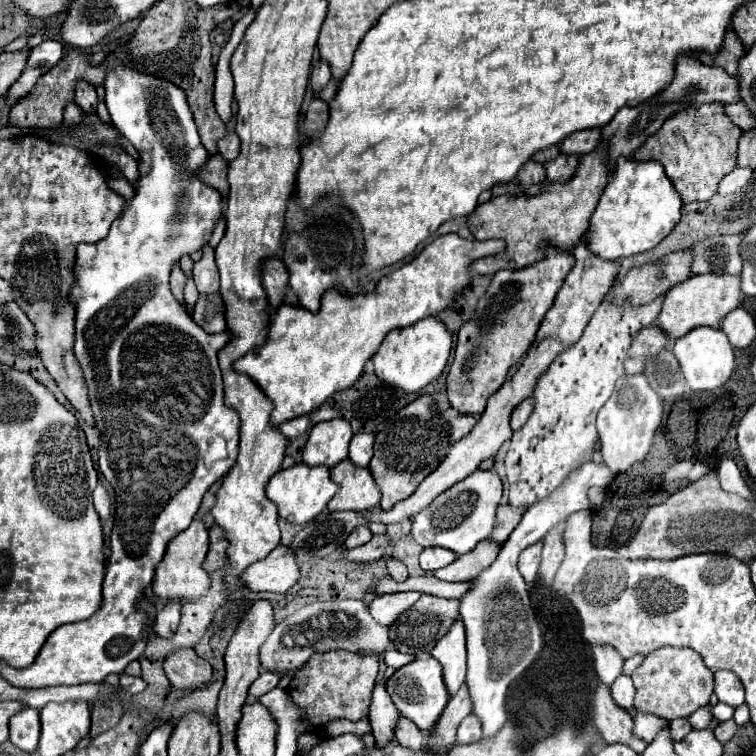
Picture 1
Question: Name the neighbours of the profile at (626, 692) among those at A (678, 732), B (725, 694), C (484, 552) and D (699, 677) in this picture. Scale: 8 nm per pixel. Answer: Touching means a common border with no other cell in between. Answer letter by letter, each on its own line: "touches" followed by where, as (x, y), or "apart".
A: apart
B: apart
C: apart
D: touches (635, 692)

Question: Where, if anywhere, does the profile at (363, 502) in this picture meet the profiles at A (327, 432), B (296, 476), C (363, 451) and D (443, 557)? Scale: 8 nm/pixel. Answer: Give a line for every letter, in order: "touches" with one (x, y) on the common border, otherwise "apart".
A: touches (338, 463)
B: touches (336, 485)
C: touches (356, 465)
D: apart

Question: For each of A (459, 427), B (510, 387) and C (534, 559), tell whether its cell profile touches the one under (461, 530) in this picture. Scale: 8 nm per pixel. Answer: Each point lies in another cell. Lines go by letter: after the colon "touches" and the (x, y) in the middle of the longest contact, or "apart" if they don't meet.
A: apart
B: touches (444, 491)
C: apart

